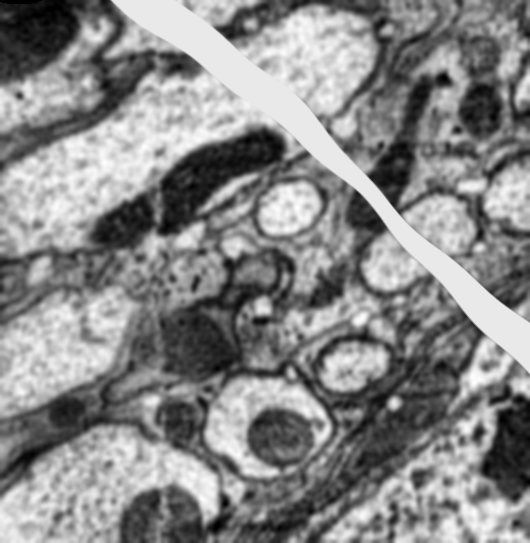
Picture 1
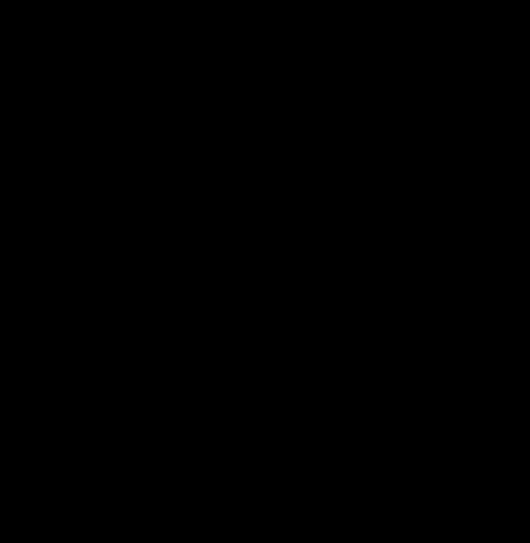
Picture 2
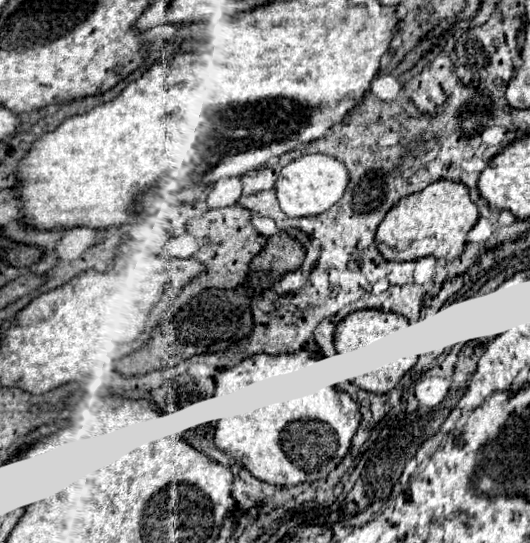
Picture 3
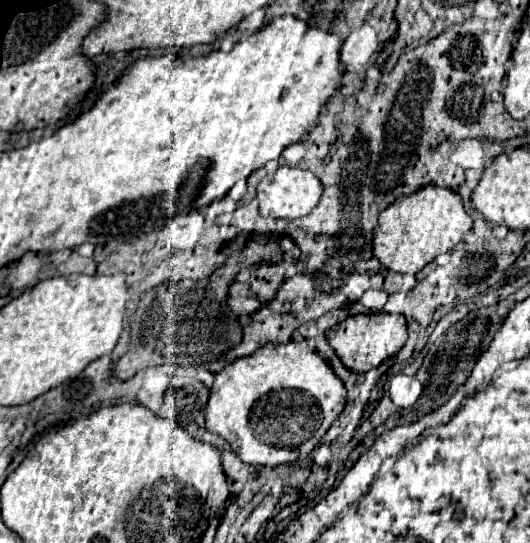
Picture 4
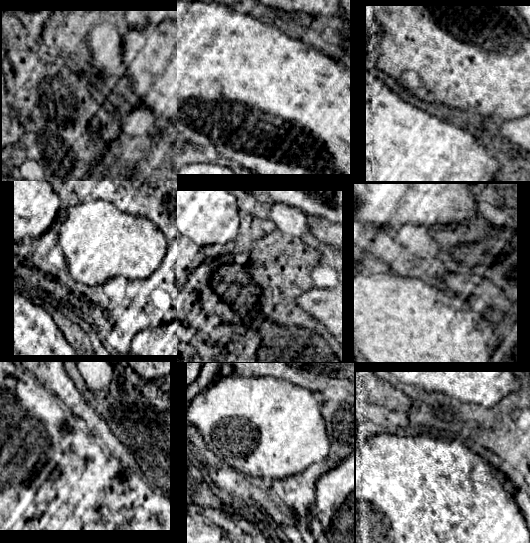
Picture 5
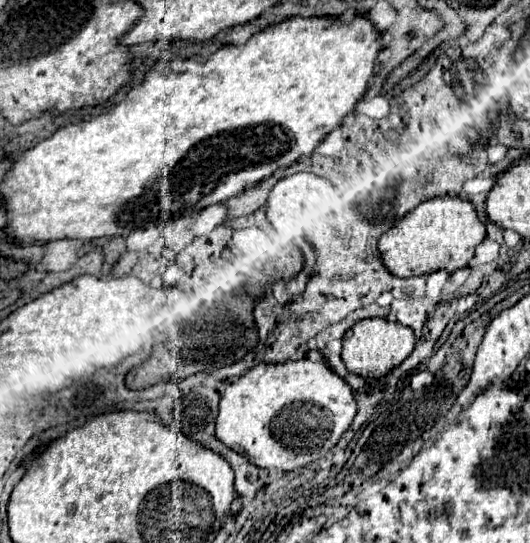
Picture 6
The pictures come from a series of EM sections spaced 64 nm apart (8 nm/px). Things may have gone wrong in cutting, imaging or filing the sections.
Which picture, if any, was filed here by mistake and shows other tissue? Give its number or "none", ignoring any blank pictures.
none

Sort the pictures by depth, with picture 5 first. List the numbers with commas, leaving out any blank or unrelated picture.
5, 3, 6, 1, 4

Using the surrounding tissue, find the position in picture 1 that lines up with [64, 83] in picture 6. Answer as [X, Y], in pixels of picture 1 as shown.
[55, 95]

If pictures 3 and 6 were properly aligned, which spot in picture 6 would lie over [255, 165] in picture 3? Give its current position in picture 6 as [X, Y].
[249, 186]

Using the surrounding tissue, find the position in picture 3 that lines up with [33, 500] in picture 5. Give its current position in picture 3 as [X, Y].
[494, 512]

